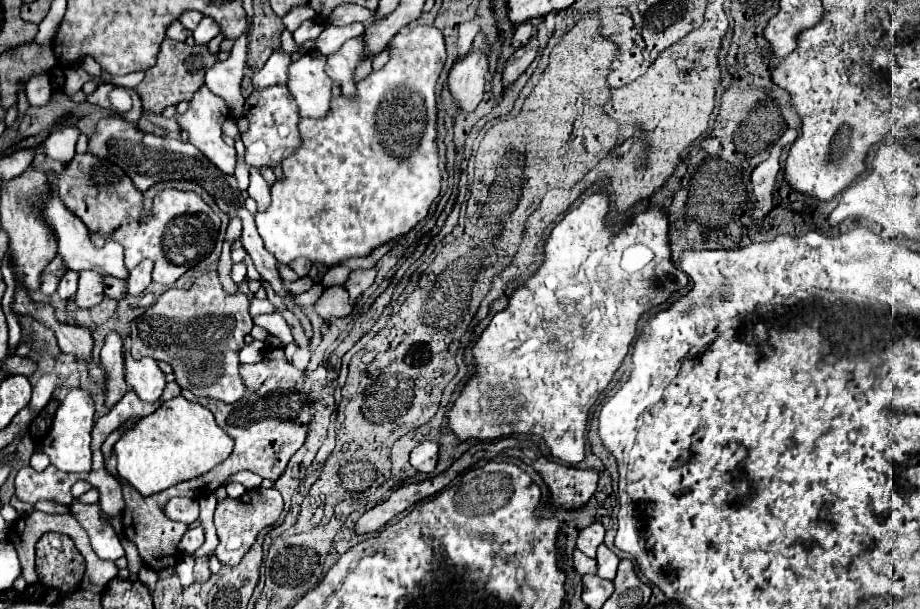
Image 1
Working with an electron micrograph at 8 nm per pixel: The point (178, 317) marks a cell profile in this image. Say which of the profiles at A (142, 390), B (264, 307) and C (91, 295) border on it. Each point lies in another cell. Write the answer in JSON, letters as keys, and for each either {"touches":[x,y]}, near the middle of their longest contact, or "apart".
{"A":{"touches":[142,358]},"B":{"touches":[248,310]},"C":"apart"}

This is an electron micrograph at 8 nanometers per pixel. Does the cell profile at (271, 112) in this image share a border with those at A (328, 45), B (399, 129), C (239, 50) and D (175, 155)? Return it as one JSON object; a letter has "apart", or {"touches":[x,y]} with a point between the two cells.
{"A":"apart","B":{"touches":[299,145]},"C":{"touches":[243,107]},"D":"apart"}

